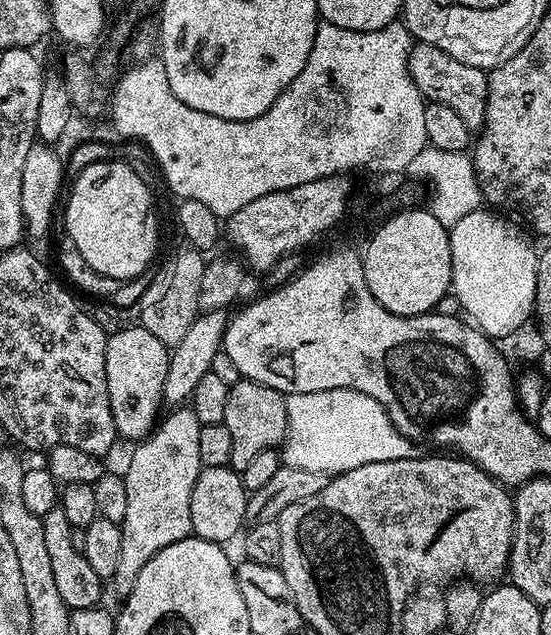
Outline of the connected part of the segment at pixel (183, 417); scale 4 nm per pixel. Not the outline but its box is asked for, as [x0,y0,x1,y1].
[110,404,201,596]

